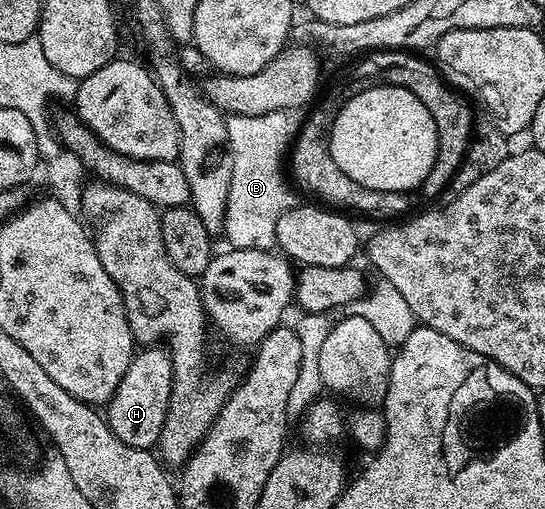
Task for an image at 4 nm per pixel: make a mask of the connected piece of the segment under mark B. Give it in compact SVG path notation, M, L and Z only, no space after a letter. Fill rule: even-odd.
M305 106L284 108L275 112L263 113L262 116L227 115L228 148L231 151L230 191L227 196L227 216L224 218L224 237L236 250L272 250L276 246L277 224L286 211L299 205L300 198L294 194L295 189L282 172L282 162L294 143L297 134L307 119Z

